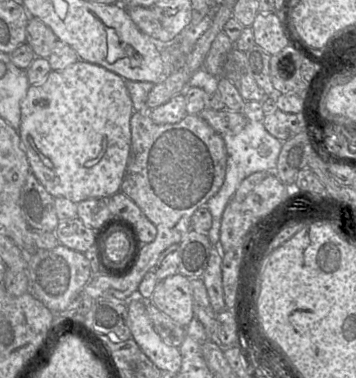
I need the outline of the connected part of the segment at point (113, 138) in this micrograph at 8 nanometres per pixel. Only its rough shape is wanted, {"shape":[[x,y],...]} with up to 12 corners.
{"shape":[[84,60],[29,86],[31,172],[77,204],[121,189],[126,81]]}

